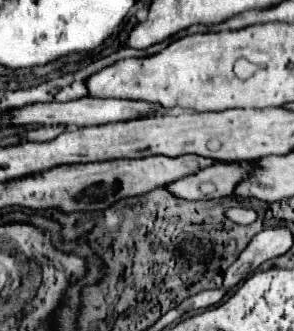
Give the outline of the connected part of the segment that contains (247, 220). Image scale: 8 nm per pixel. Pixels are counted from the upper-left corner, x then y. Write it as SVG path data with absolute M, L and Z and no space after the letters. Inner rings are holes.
M227 208L225 216L235 224L253 224L257 220L255 210L249 210L249 208Z

